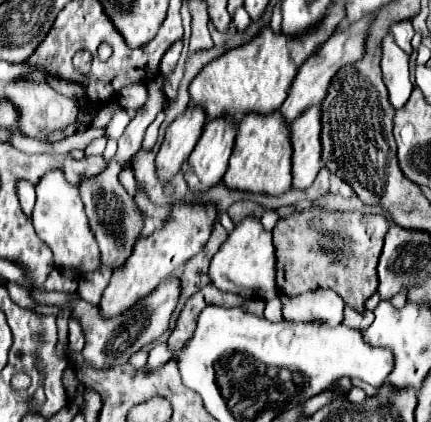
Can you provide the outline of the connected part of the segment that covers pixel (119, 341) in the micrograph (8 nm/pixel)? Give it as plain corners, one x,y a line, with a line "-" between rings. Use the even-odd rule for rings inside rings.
167,277
167,281
163,281
159,285
159,289
155,289
155,293
151,293
151,297
143,297
143,301
139,301
139,305
133,305
131,309
127,309
127,313
113,317
113,319
103,319
103,317
99,317
99,309
93,307
91,303
79,299
77,293
71,293
71,295
55,293
55,291
31,293
31,297
37,303
57,305
57,307
63,307
63,305
73,307
71,315
81,321
87,341
85,341
85,349
81,353
71,355
71,363
73,363
73,367
79,367
81,363
89,363
91,367
97,367
97,369
107,369
117,363
127,363
135,351
139,351
147,343
153,343
155,339
159,339
169,327
169,319
177,307
179,295
181,295
181,279

